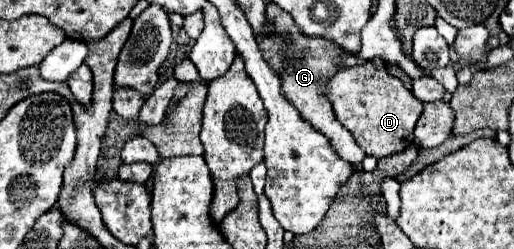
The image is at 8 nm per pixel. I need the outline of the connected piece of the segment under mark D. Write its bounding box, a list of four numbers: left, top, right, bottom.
[327,57,423,157]

